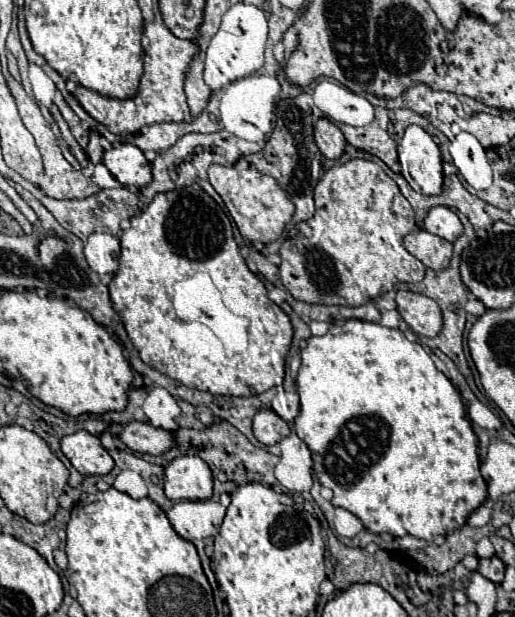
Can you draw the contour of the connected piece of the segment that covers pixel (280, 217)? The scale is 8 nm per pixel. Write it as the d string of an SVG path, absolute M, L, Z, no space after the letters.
M235 164L233 166L210 165L208 179L216 189L216 193L222 197L240 235L246 241L262 241L262 243L276 241L282 235L284 225L294 215L294 203L286 197L286 193L280 189L274 177L256 171L253 165L244 169L236 168Z

